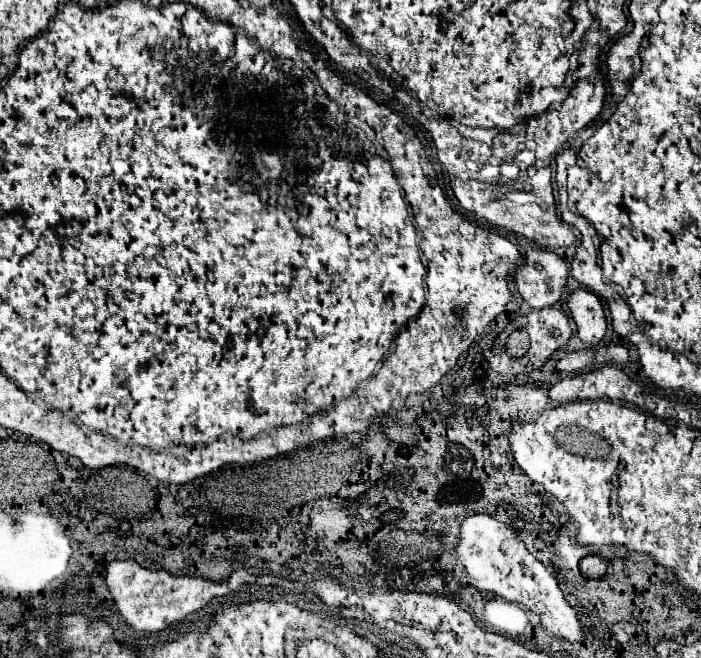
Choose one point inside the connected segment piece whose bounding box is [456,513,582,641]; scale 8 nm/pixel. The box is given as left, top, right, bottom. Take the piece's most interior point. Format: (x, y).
(509, 569)

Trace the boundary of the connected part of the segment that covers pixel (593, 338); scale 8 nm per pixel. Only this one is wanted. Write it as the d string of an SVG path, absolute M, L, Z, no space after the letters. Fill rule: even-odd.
M574 289L568 297L570 315L578 327L578 337L586 345L598 345L606 333L606 317L598 297L586 289Z

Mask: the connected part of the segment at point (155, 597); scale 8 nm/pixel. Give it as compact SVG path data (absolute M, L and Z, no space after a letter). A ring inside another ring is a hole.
M134 559L110 561L106 565L106 583L110 587L112 601L116 603L126 623L140 633L156 633L156 631L162 631L162 625L184 621L190 613L208 605L210 599L226 595L234 589L230 579L214 583L210 579L202 579L194 575L176 577L176 575L170 575L168 571L144 569Z

